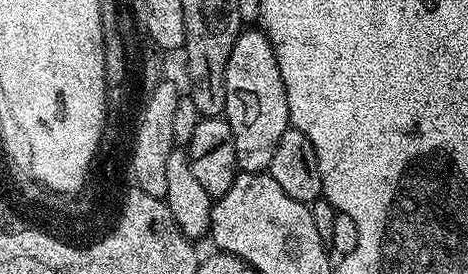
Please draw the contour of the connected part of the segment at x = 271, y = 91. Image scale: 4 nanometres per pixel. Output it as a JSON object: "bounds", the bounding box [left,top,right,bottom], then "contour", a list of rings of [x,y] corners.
{"bounds":[224,29,290,172],"contour":[[[254,29],[243,30],[238,36],[236,45],[232,45],[232,57],[228,57],[224,118],[228,121],[228,125],[232,125],[232,138],[236,141],[236,161],[239,172],[265,172],[272,161],[272,153],[276,153],[276,145],[280,145],[280,137],[284,137],[286,128],[290,126],[290,114],[288,113],[288,97],[284,89],[284,77],[280,75],[276,53],[265,31],[250,30]]]}

